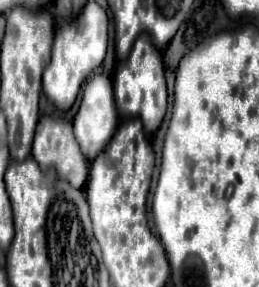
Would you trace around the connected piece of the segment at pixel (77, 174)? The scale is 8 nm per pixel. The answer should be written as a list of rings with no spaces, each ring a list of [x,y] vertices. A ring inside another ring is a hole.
[[[42,115],[42,119],[38,121],[36,127],[36,135],[34,135],[34,145],[32,145],[32,157],[38,161],[38,165],[46,171],[48,167],[54,167],[60,179],[66,179],[72,187],[82,189],[88,173],[90,173],[90,163],[88,159],[82,155],[78,141],[74,139],[74,131],[72,131],[72,123],[62,119],[62,117],[54,117],[54,115]]]

